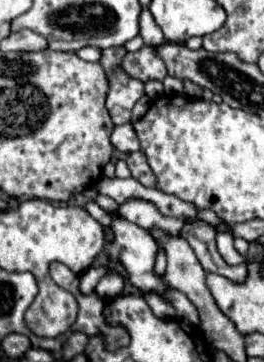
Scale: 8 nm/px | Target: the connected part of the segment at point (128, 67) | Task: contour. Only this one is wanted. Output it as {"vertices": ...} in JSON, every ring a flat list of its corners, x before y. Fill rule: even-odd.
{"vertices":[[143,46,137,52,127,52,122,60,121,68,130,77,144,83,148,80,163,80,167,76,165,62,157,54,155,46]]}

